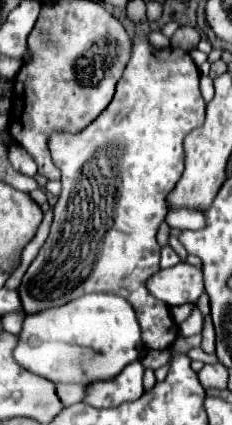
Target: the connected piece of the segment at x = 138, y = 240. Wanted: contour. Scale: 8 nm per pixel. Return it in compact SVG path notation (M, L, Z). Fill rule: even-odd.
M147 36L133 38L129 64L117 82L111 104L75 136L55 134L49 140L53 164L61 170L61 196L53 208L53 224L47 242L31 262L19 286L25 314L37 314L53 306L63 306L83 294L111 292L133 304L143 328L143 342L153 350L167 350L179 336L169 306L147 290L147 280L161 270L161 246L155 240L159 224L169 206L167 196L183 174L183 138L205 120L205 102L199 90L199 70L183 48L155 48Z

